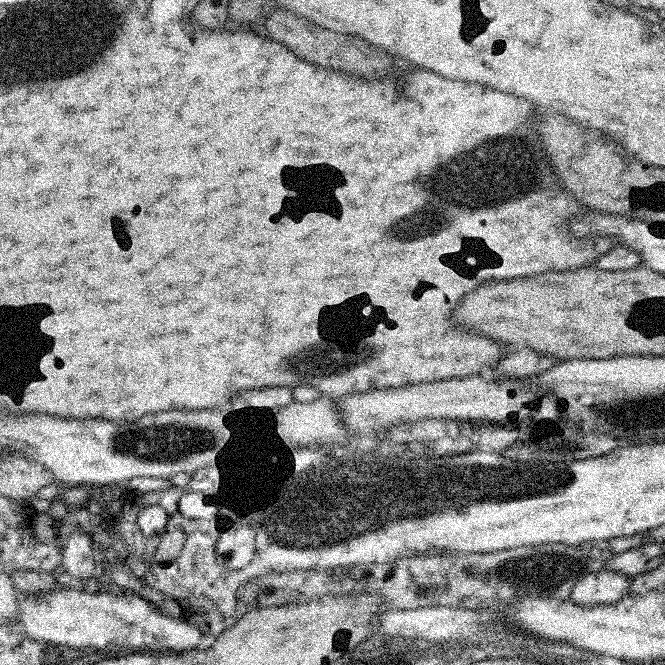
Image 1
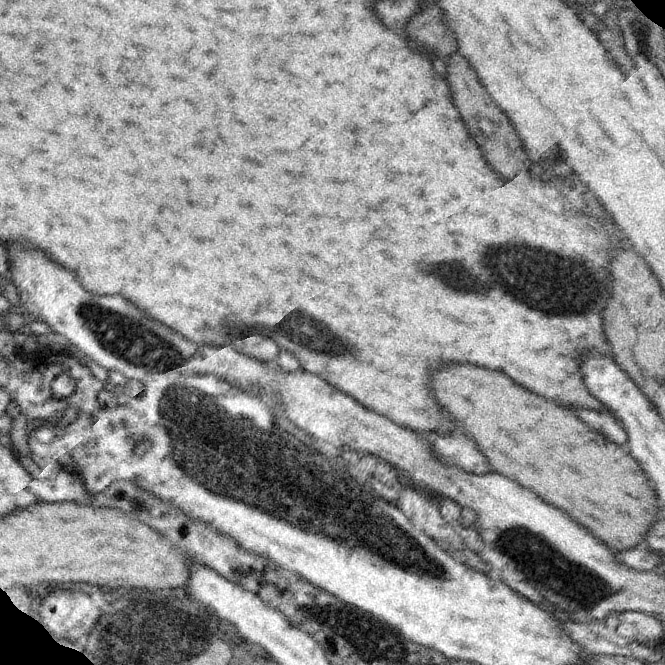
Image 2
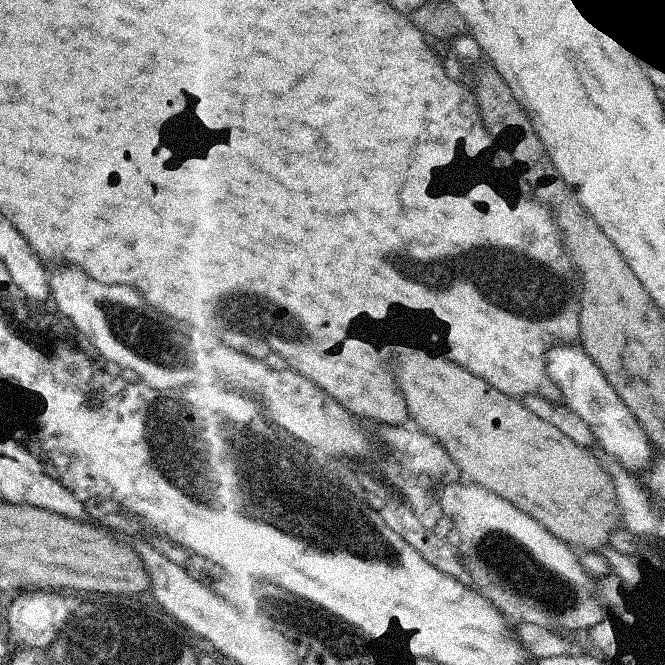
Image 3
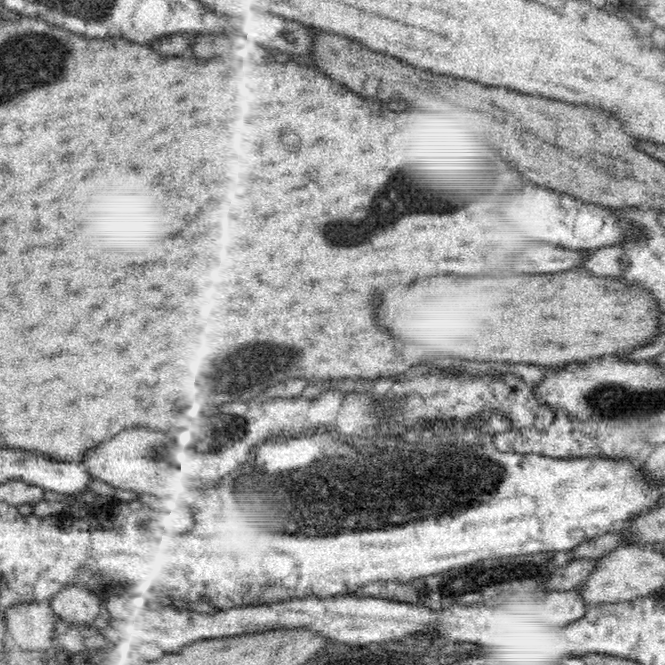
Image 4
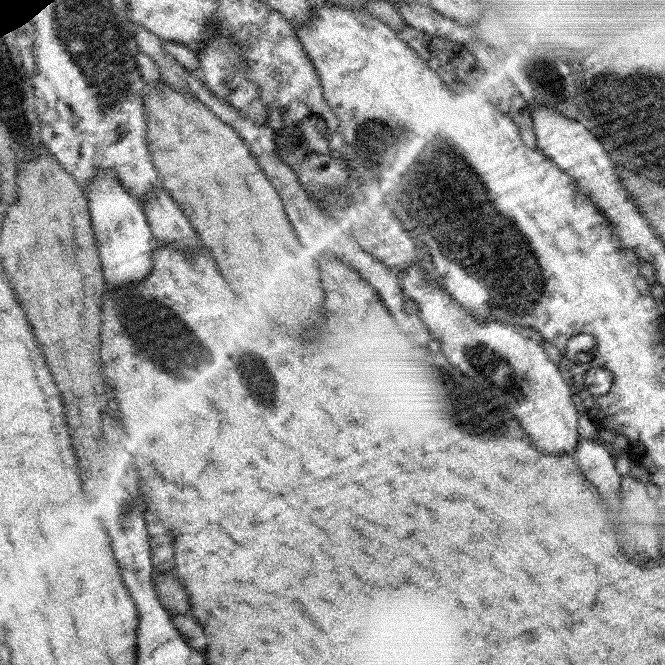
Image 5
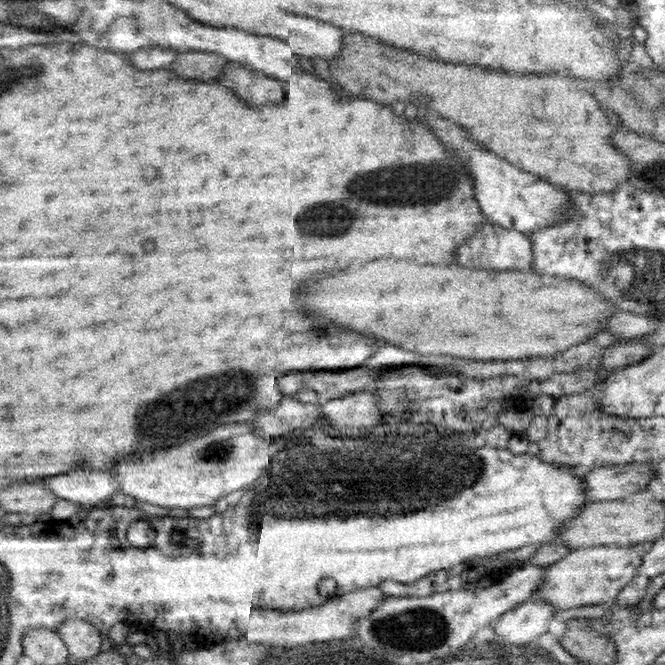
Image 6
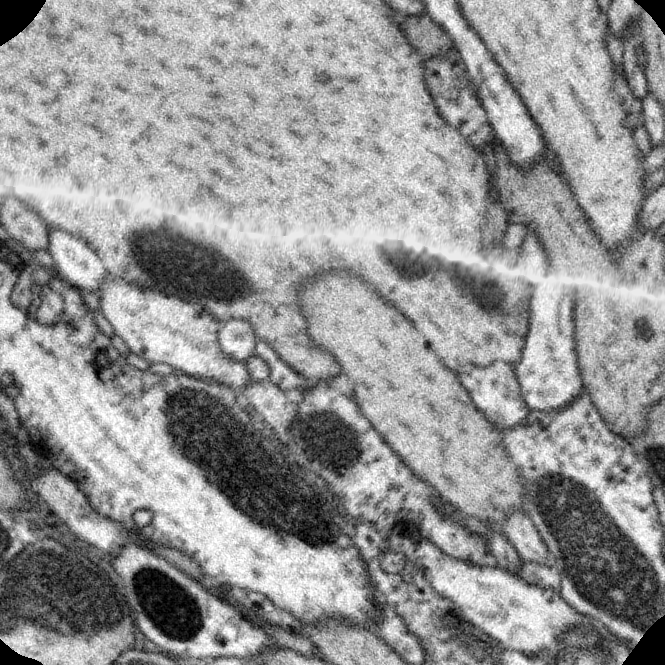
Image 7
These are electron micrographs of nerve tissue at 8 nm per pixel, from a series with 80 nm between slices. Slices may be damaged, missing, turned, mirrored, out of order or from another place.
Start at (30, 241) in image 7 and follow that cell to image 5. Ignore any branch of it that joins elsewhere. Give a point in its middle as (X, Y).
(639, 506)

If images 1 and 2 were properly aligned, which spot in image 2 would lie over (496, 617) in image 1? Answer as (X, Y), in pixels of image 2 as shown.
(311, 650)

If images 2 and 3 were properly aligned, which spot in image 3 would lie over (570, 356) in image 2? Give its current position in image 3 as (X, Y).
(556, 366)

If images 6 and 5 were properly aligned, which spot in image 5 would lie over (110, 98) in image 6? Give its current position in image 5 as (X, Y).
(255, 651)

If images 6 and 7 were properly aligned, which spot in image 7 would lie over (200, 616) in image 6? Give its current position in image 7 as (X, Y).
(55, 426)

